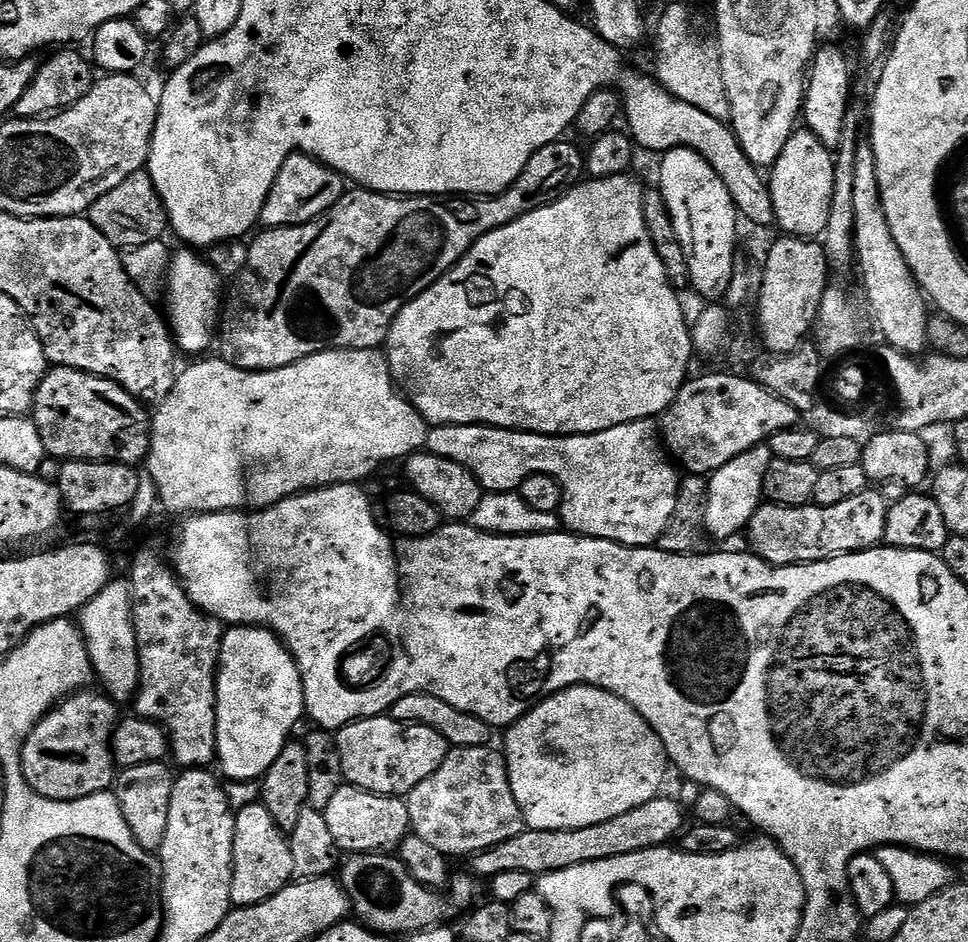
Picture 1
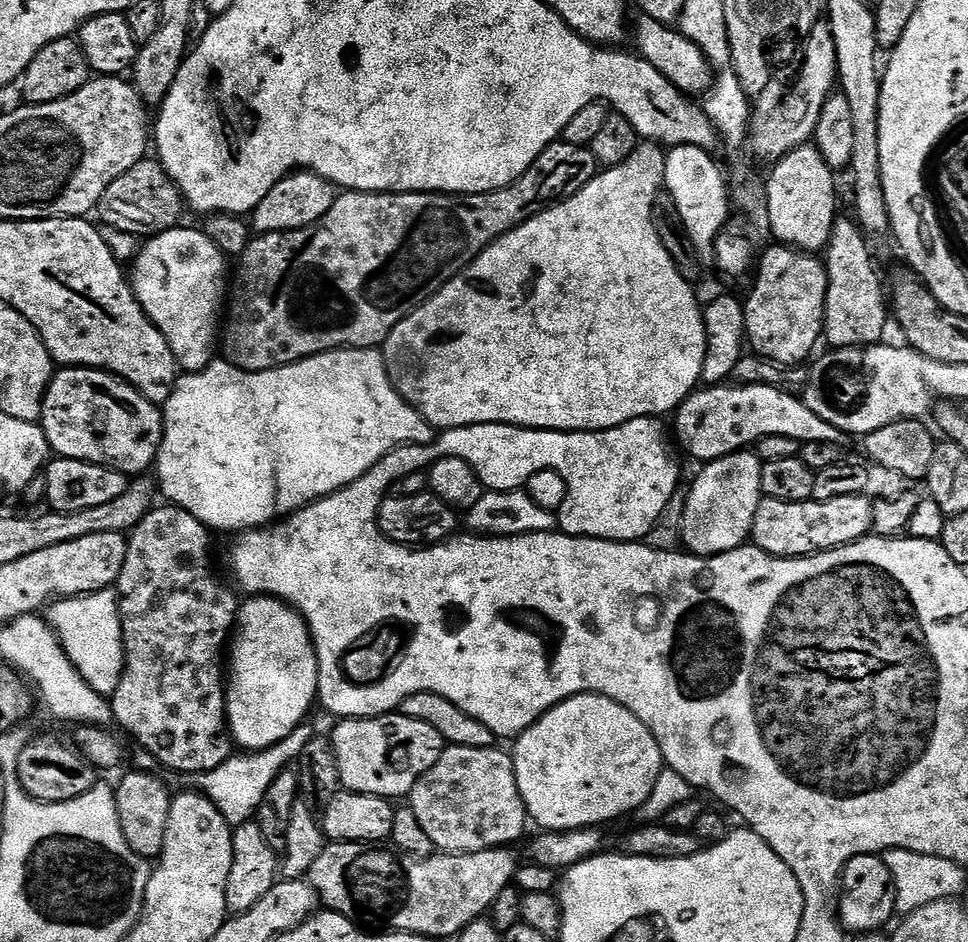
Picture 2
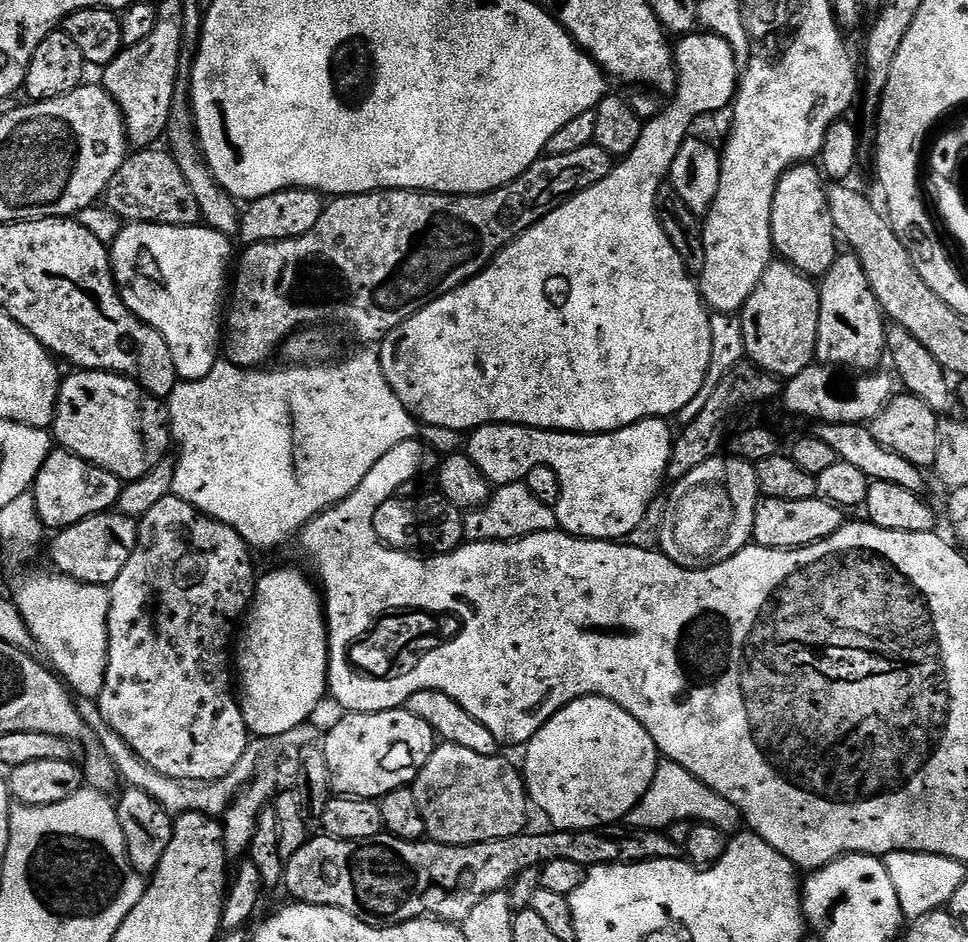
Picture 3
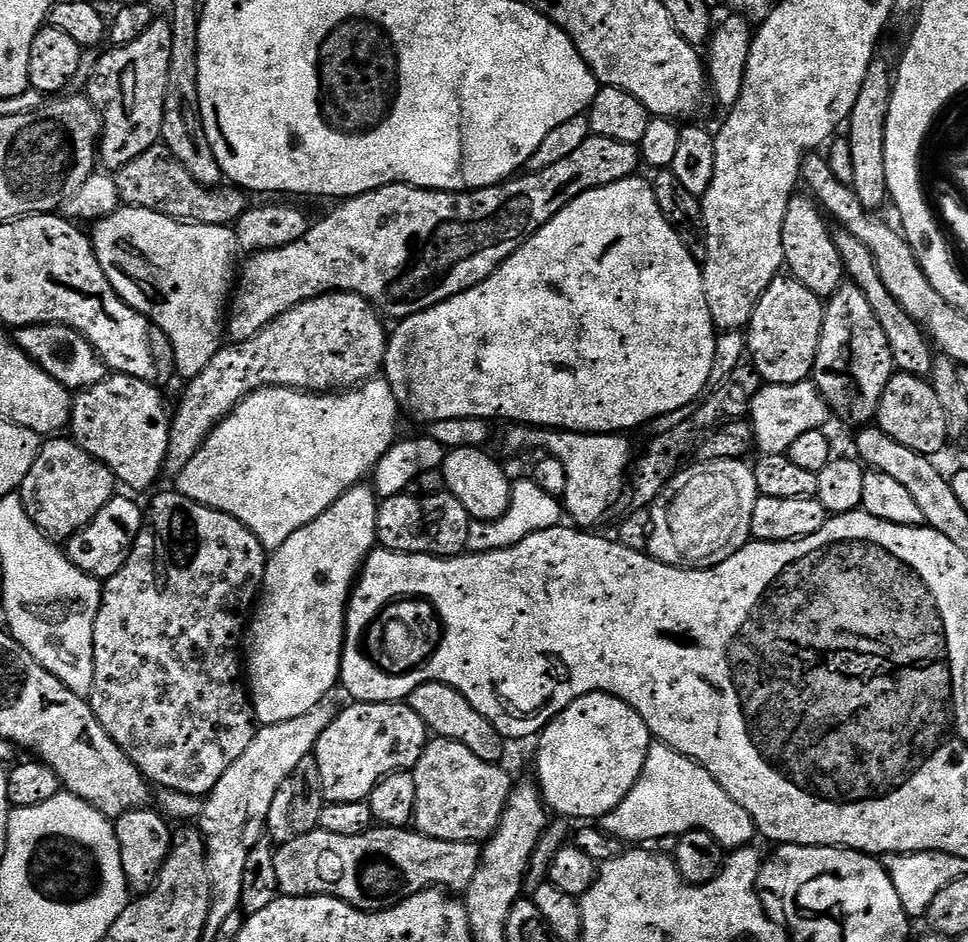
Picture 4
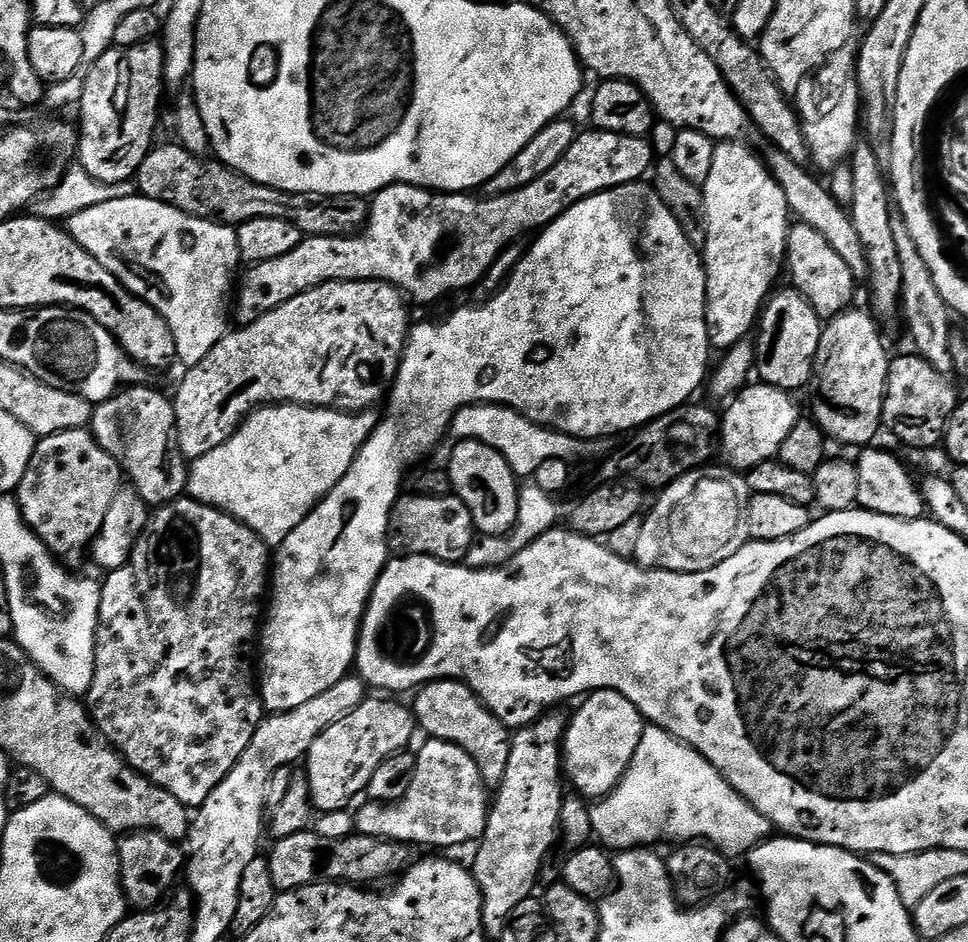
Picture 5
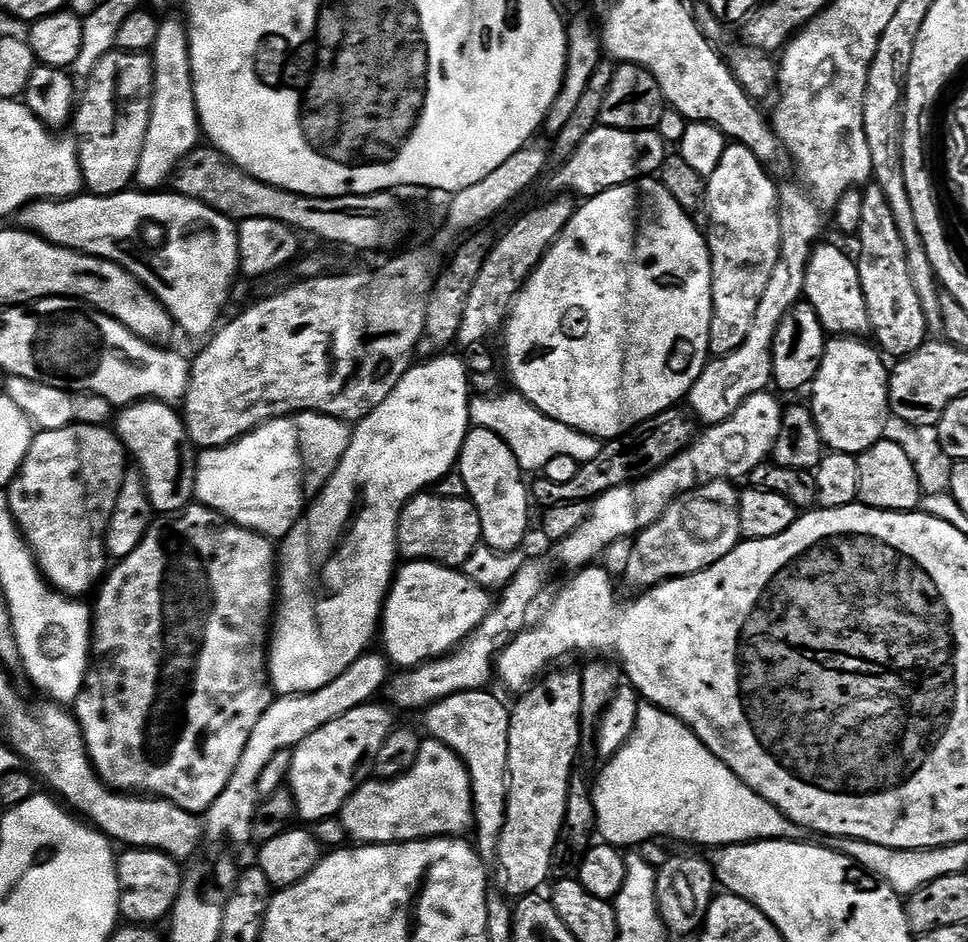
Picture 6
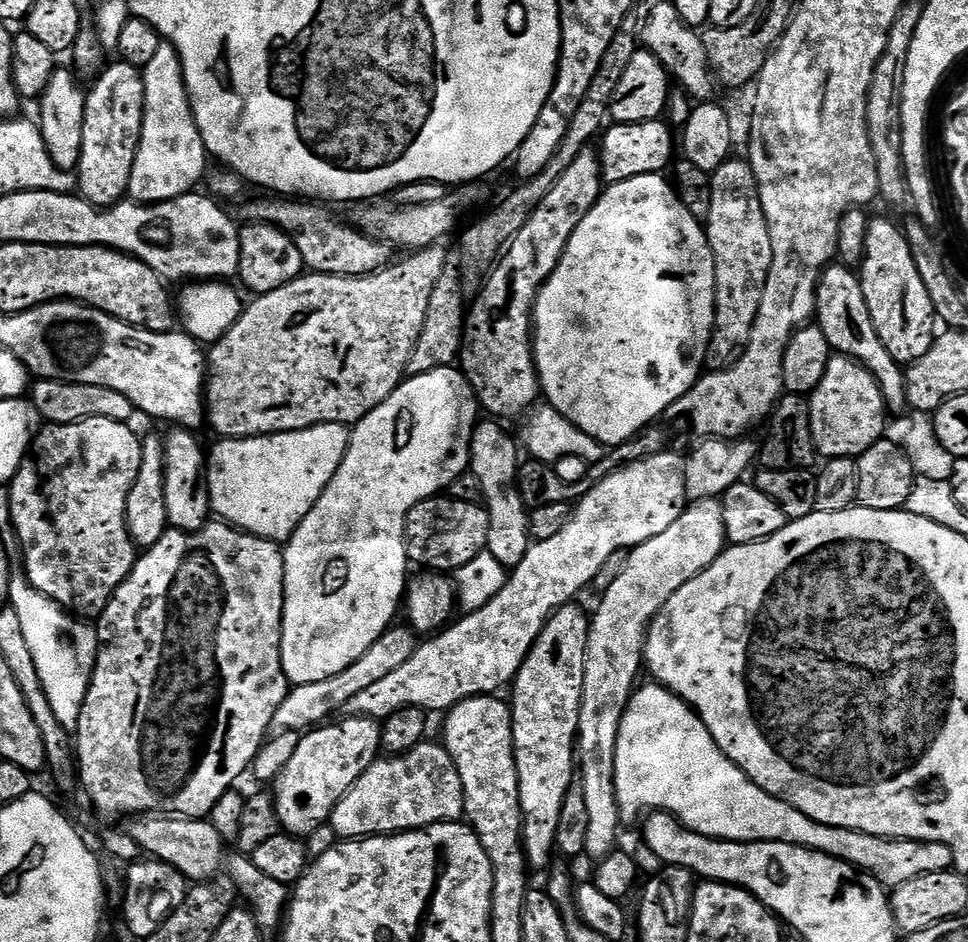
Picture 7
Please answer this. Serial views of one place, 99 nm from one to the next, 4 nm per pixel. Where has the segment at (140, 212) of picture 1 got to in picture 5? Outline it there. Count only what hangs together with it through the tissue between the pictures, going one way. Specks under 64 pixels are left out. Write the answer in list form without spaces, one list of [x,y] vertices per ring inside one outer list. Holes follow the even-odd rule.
[[[171,142],[172,144],[164,144],[153,147],[151,152],[146,154],[146,158],[142,162],[142,166],[136,171],[134,183],[138,189],[139,195],[157,200],[163,204],[174,206],[178,210],[182,210],[191,216],[200,216],[203,220],[214,220],[217,224],[227,224],[229,226],[239,226],[250,222],[254,218],[282,218],[282,222],[294,222],[294,226],[298,226],[298,230],[304,232],[305,237],[309,236],[350,236],[359,233],[364,225],[368,223],[369,201],[362,196],[327,196],[326,194],[302,194],[301,192],[287,192],[286,190],[278,190],[274,186],[262,186],[258,182],[254,182],[250,178],[246,178],[240,172],[236,172],[233,168],[227,168],[225,164],[219,162],[211,162],[207,164],[207,159],[195,156],[190,150],[186,150],[179,142]]]

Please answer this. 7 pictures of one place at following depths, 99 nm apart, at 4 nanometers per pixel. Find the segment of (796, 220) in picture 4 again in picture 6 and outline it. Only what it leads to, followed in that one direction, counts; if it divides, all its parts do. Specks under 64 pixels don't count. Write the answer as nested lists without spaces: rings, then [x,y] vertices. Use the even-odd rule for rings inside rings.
[[[817,243],[806,266],[806,282],[803,299],[818,314],[825,333],[853,338],[864,338],[870,332],[870,314],[866,310],[866,298],[862,294],[860,266],[836,244]]]

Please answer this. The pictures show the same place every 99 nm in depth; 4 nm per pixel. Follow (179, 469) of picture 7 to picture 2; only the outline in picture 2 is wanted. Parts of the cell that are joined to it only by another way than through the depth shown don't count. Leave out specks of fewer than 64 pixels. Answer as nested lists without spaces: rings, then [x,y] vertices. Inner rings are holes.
[[[61,367],[48,384],[38,423],[46,434],[49,449],[57,457],[101,464],[123,472],[129,478],[139,477],[155,465],[160,444],[164,441],[163,411],[119,376],[99,368]]]

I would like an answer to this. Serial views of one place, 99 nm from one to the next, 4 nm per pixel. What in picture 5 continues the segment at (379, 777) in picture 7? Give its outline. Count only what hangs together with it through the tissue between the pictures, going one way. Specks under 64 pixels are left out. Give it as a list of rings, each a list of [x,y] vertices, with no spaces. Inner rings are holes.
[[[428,738],[425,741],[424,749],[419,749],[416,758],[410,790],[406,790],[401,800],[390,804],[364,802],[360,809],[355,809],[359,835],[373,836],[375,840],[395,840],[405,846],[425,844],[432,848],[428,850],[471,845],[484,835],[490,792],[474,758],[470,758],[466,750],[445,740]]]

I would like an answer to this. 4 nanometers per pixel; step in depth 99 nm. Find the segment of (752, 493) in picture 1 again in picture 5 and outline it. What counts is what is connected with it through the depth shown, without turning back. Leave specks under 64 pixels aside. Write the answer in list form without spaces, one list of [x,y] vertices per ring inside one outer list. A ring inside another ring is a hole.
[[[708,466],[703,470],[687,472],[657,495],[660,497],[657,498],[656,505],[653,508],[651,505],[644,516],[635,563],[642,568],[655,568],[661,572],[701,572],[718,566],[718,562],[726,562],[726,558],[734,558],[734,554],[738,554],[738,550],[749,543],[748,481],[731,467],[716,467]]]

